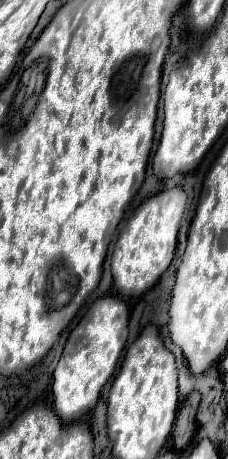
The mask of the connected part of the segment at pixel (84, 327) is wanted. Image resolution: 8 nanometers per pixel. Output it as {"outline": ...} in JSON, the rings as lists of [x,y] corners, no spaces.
{"outline":[[[107,295],[97,299],[83,315],[79,325],[71,331],[63,355],[53,373],[53,407],[57,415],[61,415],[63,423],[79,421],[97,405],[101,389],[113,375],[121,351],[125,349],[129,335],[127,323],[129,323],[127,303],[119,297]]]}

